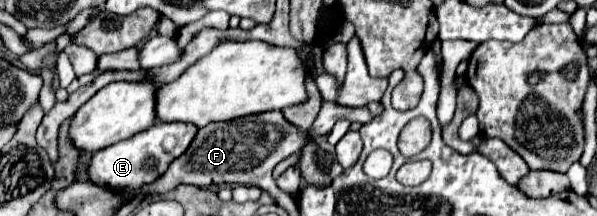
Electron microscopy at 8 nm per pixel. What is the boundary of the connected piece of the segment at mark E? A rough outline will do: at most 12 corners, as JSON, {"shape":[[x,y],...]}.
{"shape":[[194,123],[150,131],[96,151],[92,183],[134,191],[190,147]]}

